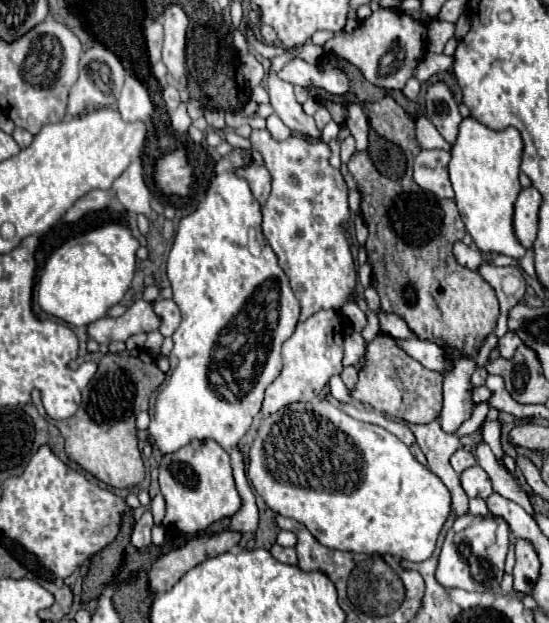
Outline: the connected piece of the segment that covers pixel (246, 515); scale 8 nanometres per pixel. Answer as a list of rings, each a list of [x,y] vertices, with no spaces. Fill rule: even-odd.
[[[235,446],[233,452],[231,452],[231,468],[233,468],[233,478],[235,478],[237,492],[243,500],[239,512],[231,518],[231,528],[239,530],[243,534],[255,532],[257,526],[259,526],[259,508],[257,508],[255,494],[251,490],[251,484],[249,484],[247,472],[245,472],[245,458],[243,458],[243,452],[241,452],[239,446]]]

